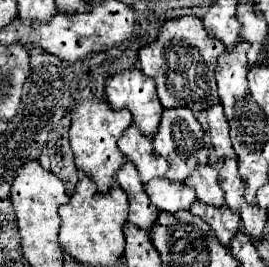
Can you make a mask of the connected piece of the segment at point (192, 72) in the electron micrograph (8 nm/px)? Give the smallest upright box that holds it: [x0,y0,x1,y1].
[139,16,225,114]

